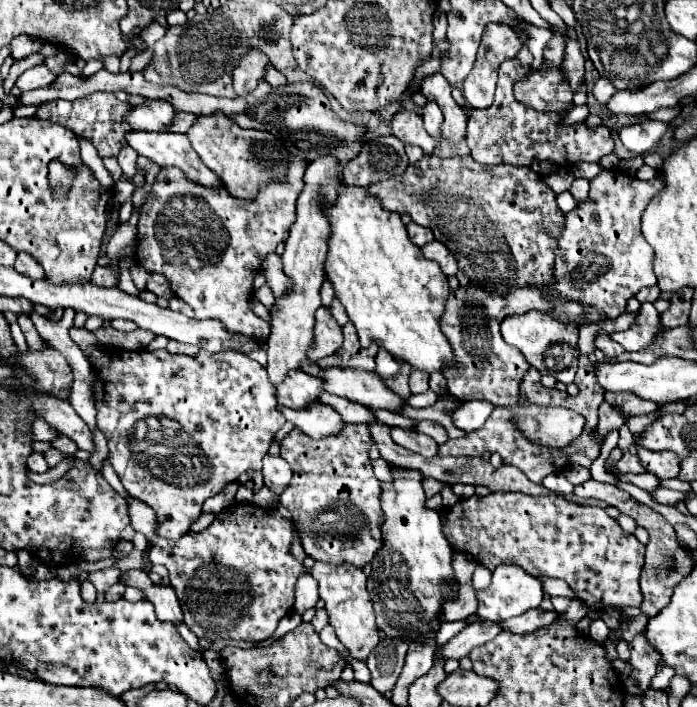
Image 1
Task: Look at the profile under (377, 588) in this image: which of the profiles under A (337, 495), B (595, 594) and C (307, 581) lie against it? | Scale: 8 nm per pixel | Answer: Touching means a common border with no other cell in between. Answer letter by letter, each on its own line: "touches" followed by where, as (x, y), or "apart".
A: touches (382, 522)
B: touches (445, 534)
C: apart

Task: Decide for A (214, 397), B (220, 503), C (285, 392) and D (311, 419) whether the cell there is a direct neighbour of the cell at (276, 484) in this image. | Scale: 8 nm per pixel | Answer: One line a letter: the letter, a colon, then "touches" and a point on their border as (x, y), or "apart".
A: touches (261, 460)
B: apart
C: apart
D: apart

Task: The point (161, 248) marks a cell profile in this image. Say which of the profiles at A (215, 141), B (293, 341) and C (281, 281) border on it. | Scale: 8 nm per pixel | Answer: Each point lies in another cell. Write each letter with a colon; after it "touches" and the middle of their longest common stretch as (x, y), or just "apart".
A: touches (260, 187)
B: touches (297, 200)
C: touches (263, 260)

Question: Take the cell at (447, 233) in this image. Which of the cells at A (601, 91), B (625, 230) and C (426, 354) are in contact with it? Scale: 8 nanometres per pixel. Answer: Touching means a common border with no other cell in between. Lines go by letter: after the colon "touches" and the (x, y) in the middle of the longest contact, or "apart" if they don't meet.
A: apart
B: touches (556, 250)
C: touches (387, 208)

